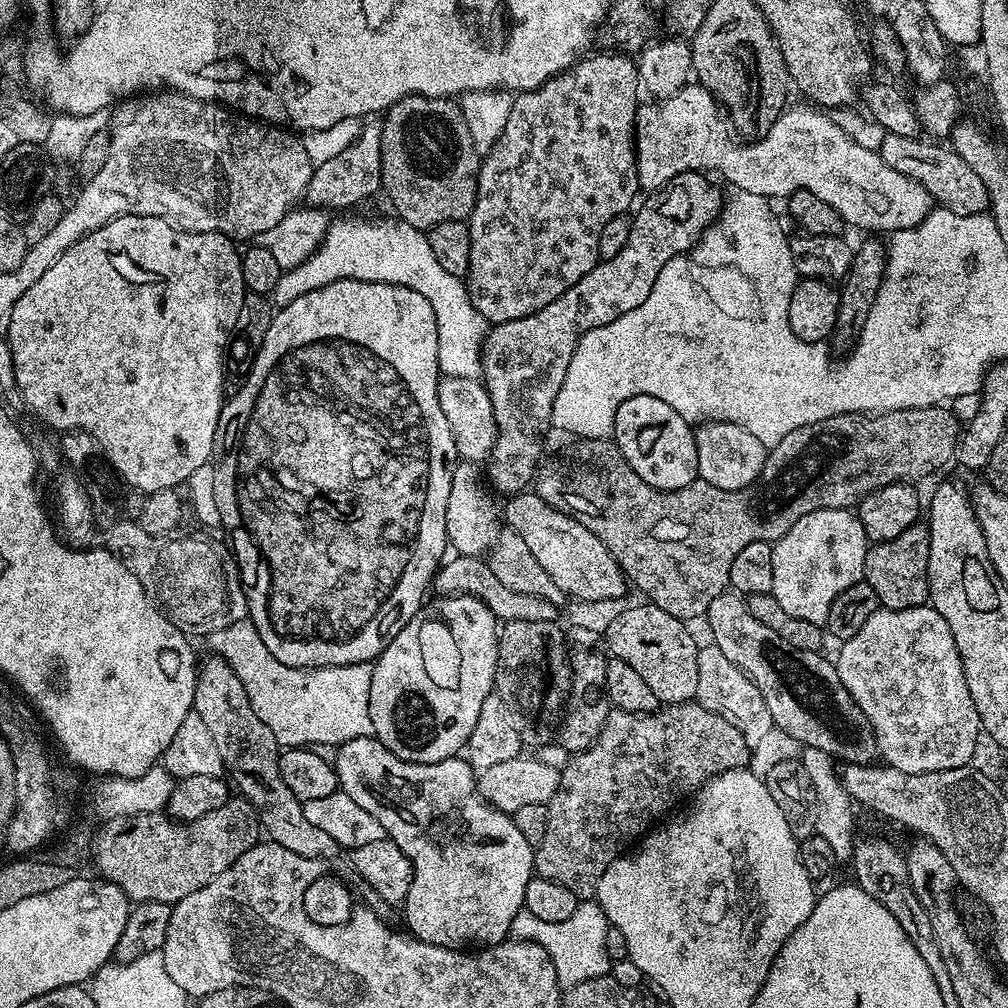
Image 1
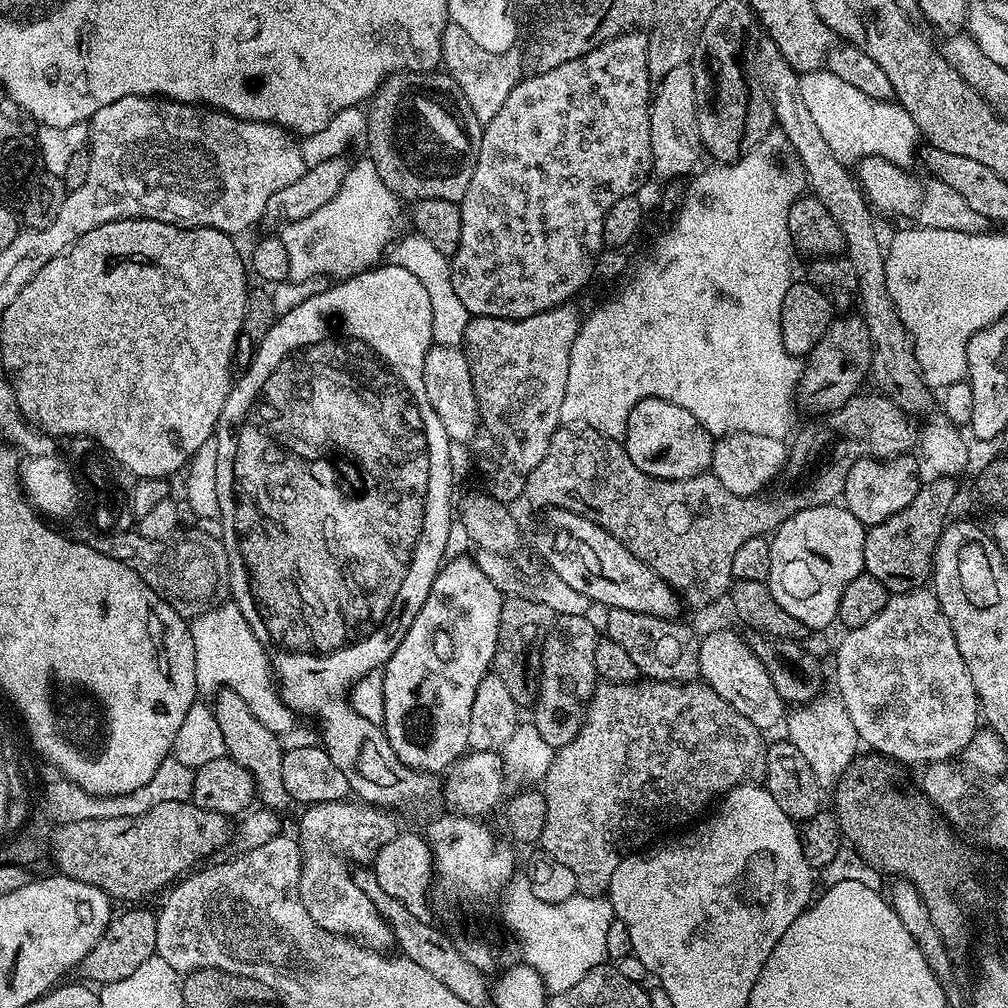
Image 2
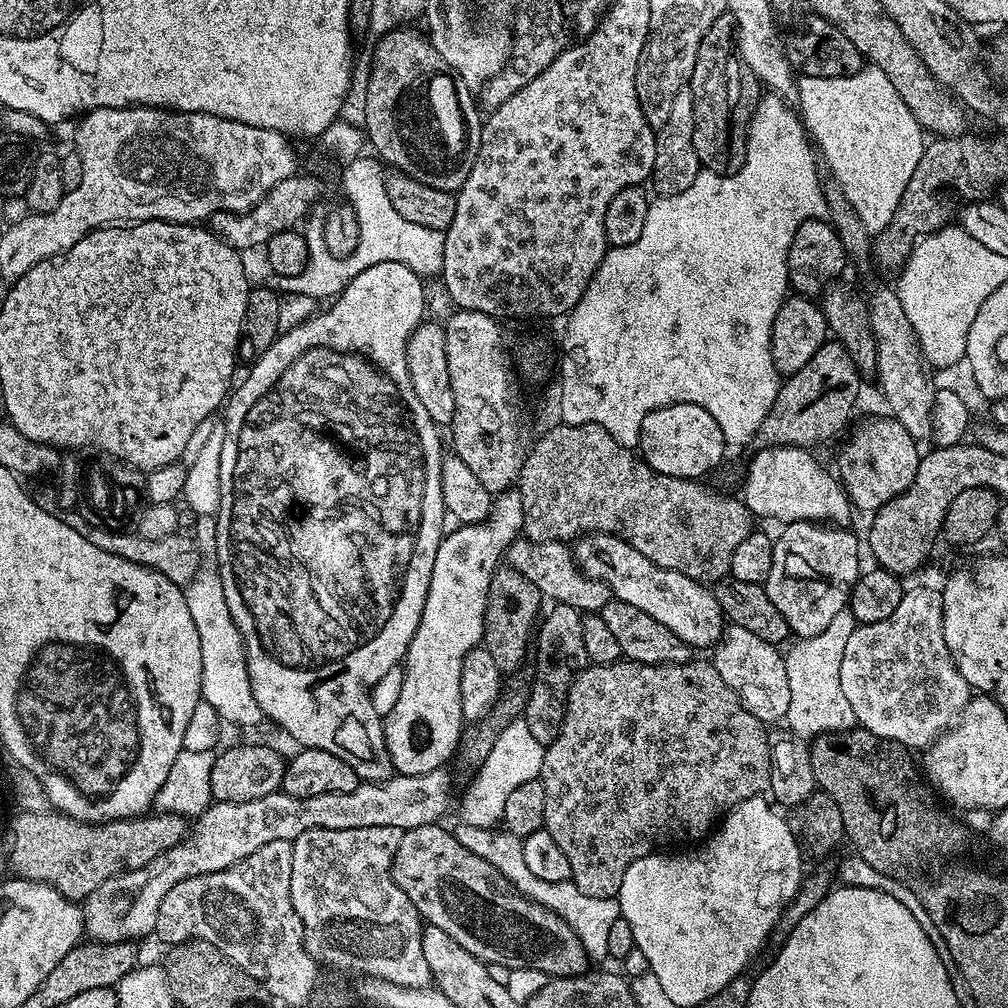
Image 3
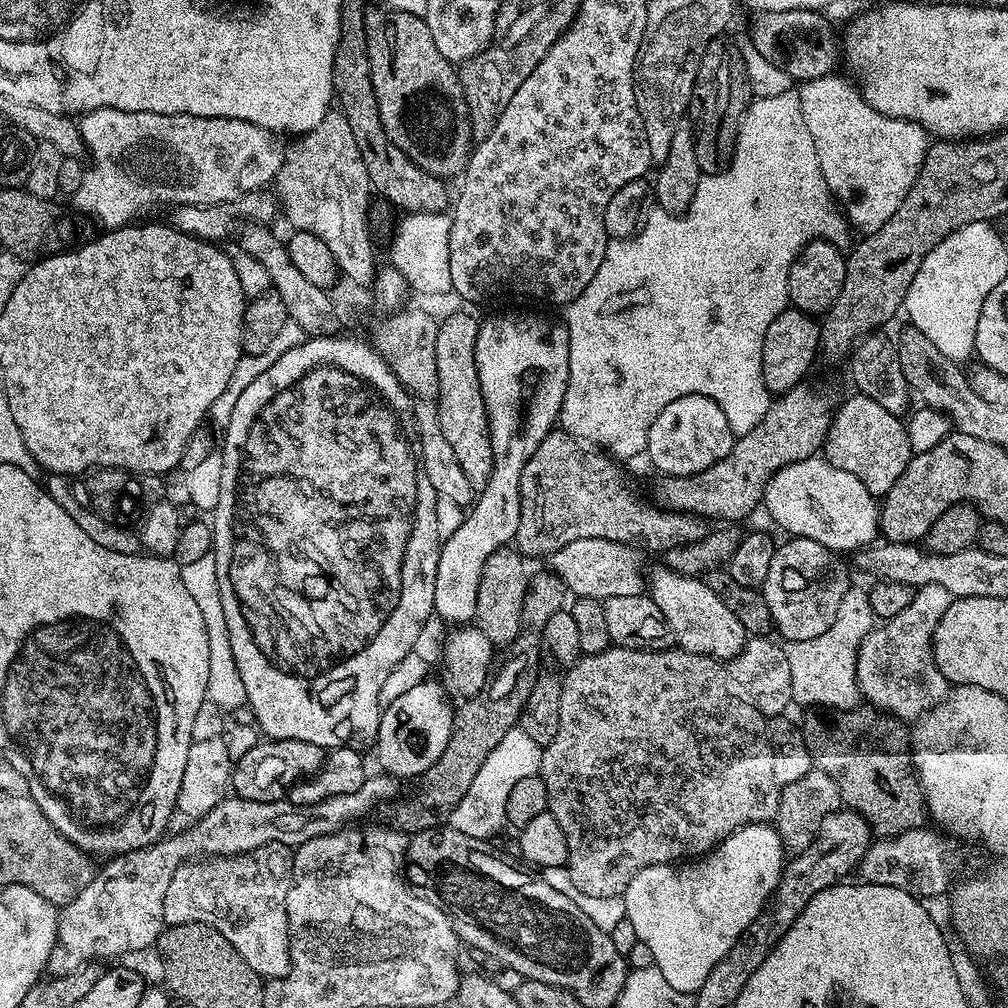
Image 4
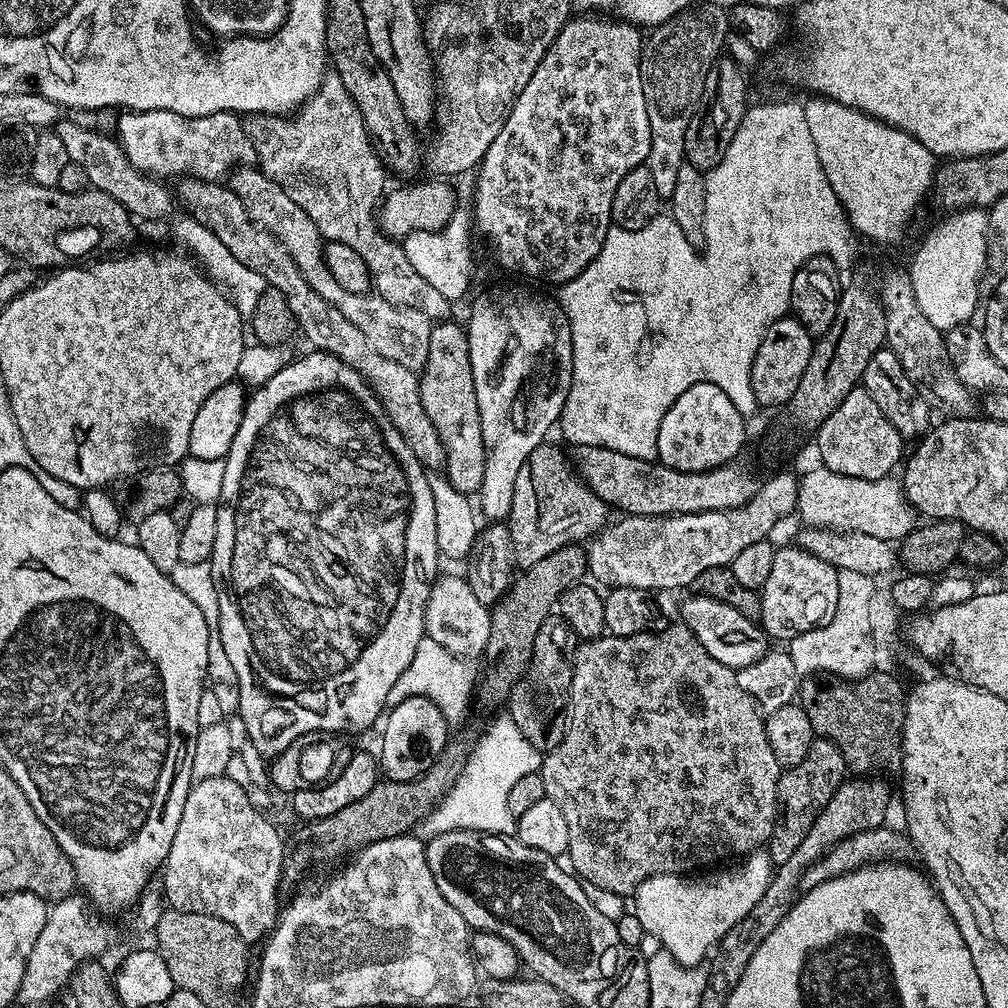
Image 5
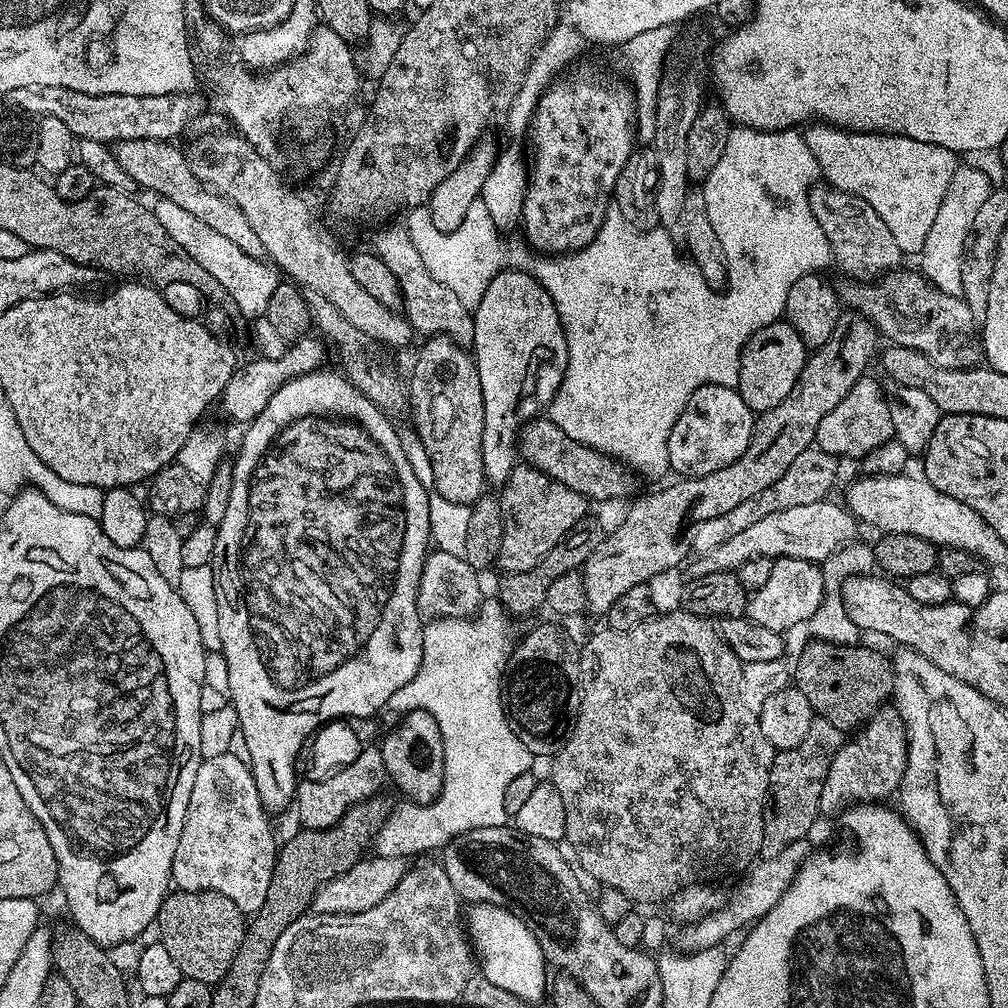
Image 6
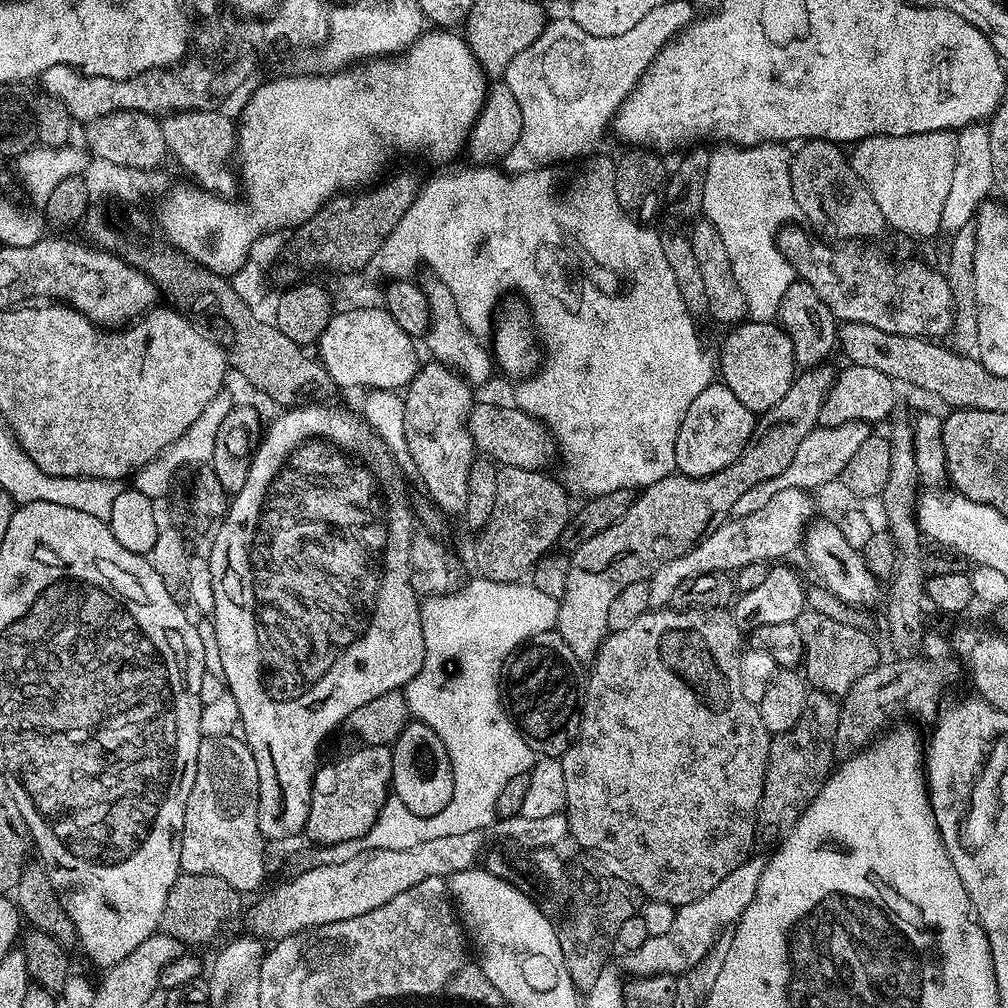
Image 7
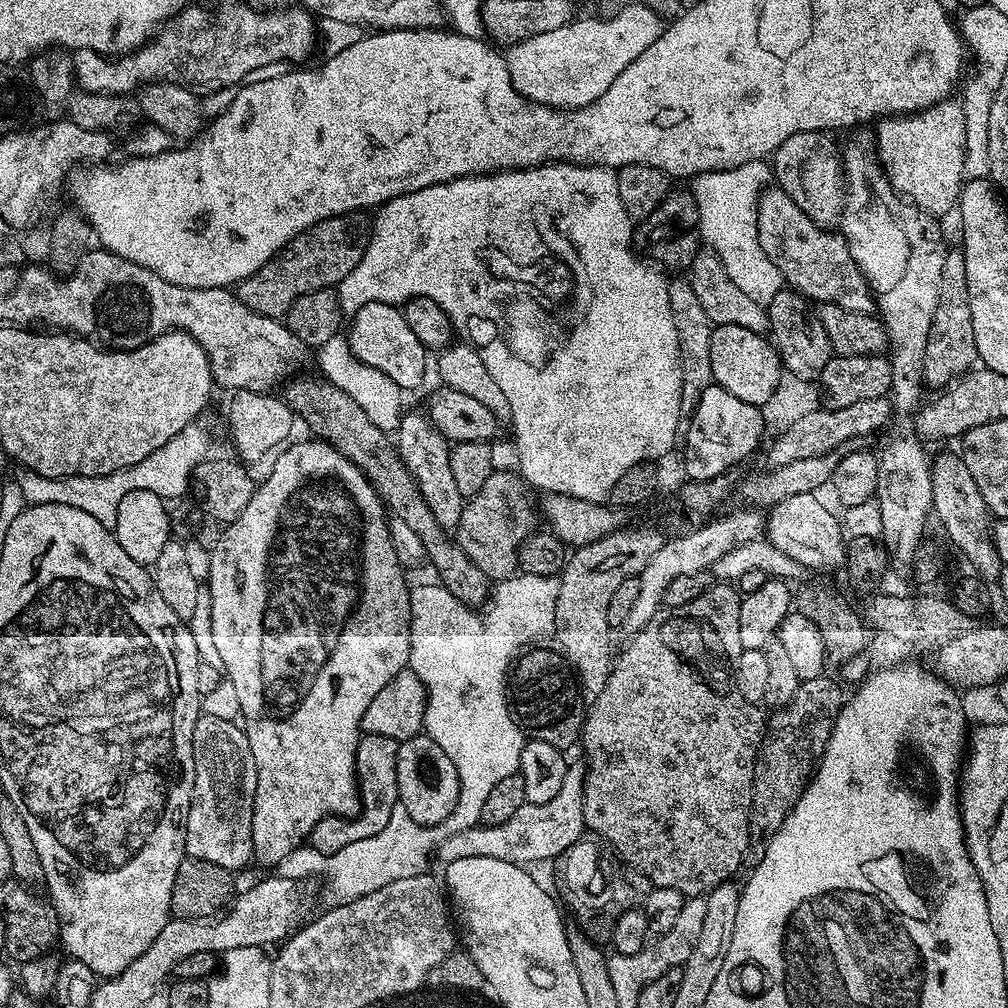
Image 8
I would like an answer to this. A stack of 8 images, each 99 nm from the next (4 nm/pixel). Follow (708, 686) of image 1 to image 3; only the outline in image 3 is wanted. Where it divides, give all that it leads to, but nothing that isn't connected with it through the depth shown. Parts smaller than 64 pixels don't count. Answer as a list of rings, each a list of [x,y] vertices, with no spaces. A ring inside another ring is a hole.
[[[728,624],[724,635],[714,645],[710,662],[718,670],[722,682],[744,704],[750,714],[772,726],[775,720],[783,721],[790,710],[790,682],[786,679],[786,666],[781,649],[770,642],[762,642],[743,626]]]

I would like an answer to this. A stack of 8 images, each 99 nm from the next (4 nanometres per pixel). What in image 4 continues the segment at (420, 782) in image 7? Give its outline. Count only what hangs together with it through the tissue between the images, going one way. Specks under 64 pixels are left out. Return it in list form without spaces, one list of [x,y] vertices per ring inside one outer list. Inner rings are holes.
[[[426,678],[418,686],[406,690],[406,694],[398,694],[398,698],[380,713],[374,753],[377,762],[384,767],[381,769],[389,776],[423,776],[425,770],[438,762],[438,754],[446,750],[446,742],[450,742],[454,704],[445,685],[432,679]]]

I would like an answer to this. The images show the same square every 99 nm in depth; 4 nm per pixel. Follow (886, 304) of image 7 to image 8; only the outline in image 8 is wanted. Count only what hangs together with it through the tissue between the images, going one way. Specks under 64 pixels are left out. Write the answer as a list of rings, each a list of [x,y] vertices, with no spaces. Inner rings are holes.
[[[779,186],[771,187],[759,193],[758,242],[762,242],[762,250],[766,250],[767,263],[773,264],[784,275],[785,285],[801,292],[817,305],[833,304],[842,306],[842,310],[875,313],[877,306],[872,295],[872,287],[868,285],[858,262],[854,262],[848,249],[848,241],[835,231],[818,227],[813,220],[806,218],[806,214],[802,214],[802,210],[798,210],[798,205],[795,204],[794,198],[790,198],[790,194],[783,192]]]

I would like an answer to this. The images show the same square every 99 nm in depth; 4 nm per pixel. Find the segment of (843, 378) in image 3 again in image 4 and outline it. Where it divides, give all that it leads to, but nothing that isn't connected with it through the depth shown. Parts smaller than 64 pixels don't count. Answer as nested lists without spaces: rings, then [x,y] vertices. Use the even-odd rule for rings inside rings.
[[[802,382],[788,392],[779,393],[754,430],[735,437],[730,454],[714,462],[714,466],[706,466],[706,470],[698,470],[698,474],[660,478],[656,484],[655,503],[669,512],[689,512],[708,522],[744,520],[755,508],[759,509],[770,478],[774,478],[782,466],[802,462],[823,449],[832,415],[841,403],[842,396],[836,393],[834,385],[808,383]]]

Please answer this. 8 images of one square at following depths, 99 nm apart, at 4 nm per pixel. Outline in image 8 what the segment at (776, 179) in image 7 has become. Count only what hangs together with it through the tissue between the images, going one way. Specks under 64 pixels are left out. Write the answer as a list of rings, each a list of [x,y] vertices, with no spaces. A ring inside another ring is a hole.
[[[704,172],[695,177],[694,191],[698,202],[698,218],[700,219],[700,235],[703,243],[716,253],[722,266],[726,266],[726,274],[750,298],[756,298],[759,304],[767,306],[785,287],[784,275],[773,264],[766,261],[766,250],[762,250],[762,242],[758,242],[758,202],[759,195],[753,194],[748,200],[748,216],[735,212],[730,205],[724,204],[723,179],[714,178],[713,173]],[[744,256],[757,256],[760,264],[744,264]]]

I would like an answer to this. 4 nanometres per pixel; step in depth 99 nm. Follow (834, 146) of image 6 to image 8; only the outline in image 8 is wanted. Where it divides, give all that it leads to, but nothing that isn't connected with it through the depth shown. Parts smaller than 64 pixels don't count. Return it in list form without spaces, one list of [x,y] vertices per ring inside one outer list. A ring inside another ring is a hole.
[[[949,98],[935,104],[924,112],[914,112],[911,116],[885,118],[875,125],[874,143],[885,176],[892,187],[905,200],[928,212],[934,217],[944,218],[948,211],[957,207],[964,175],[964,151],[966,150],[966,118],[964,105],[959,99]]]

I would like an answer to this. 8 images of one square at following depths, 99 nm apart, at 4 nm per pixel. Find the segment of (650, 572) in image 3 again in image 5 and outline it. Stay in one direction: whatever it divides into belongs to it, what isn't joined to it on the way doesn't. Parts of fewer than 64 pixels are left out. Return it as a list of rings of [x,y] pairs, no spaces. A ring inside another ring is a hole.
[[[692,594],[692,597],[680,608],[679,619],[702,642],[706,654],[710,658],[718,658],[722,666],[737,670],[746,666],[754,666],[758,658],[770,651],[770,640],[756,620],[746,618],[734,610],[734,606],[726,606],[726,602],[718,602],[709,596]]]

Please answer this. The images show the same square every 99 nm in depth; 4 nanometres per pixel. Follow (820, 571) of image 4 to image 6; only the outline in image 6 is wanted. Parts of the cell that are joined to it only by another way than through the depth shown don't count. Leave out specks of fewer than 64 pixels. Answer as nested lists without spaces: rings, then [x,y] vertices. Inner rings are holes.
[[[782,556],[773,559],[772,569],[770,570],[770,578],[762,586],[762,590],[751,593],[748,597],[747,619],[752,620],[758,626],[766,626],[766,630],[774,630],[781,634],[788,634],[791,628],[807,625],[813,614],[820,609],[825,598],[823,588],[823,574],[821,565],[811,560],[799,560],[798,558],[790,558]]]

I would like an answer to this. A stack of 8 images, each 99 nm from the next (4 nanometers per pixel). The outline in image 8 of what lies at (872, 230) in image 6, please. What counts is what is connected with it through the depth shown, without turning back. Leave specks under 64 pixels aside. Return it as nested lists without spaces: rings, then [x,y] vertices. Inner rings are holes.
[[[827,132],[794,134],[794,138],[786,138],[786,142],[782,142],[782,146],[778,146],[778,150],[772,153],[770,157],[772,172],[776,175],[775,183],[783,192],[790,194],[790,198],[794,198],[795,204],[798,205],[798,210],[802,210],[802,214],[806,214],[806,218],[813,220],[818,227],[827,229],[839,225],[840,215],[844,213],[846,199],[842,152],[838,144],[836,148],[836,144],[832,139],[833,137]]]

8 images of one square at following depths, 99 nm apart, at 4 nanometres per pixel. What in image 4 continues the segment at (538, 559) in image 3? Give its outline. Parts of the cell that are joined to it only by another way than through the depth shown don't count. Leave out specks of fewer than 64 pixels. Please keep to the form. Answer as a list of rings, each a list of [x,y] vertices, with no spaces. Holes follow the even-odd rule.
[[[578,538],[553,552],[547,557],[546,564],[555,576],[560,577],[573,597],[585,596],[603,602],[606,598],[618,598],[625,594],[641,594],[640,564],[632,548],[631,543],[618,540]]]

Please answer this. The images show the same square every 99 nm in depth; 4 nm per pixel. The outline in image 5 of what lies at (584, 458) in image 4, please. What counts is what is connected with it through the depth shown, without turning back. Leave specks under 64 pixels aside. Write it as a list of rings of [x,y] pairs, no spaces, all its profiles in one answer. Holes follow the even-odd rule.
[[[552,442],[542,443],[532,451],[530,458],[526,458],[526,463],[518,474],[518,482],[514,482],[514,502],[506,521],[510,530],[513,561],[521,569],[526,569],[534,566],[534,562],[542,562],[546,554],[554,554],[554,550],[575,545],[575,540],[587,541],[609,523],[608,515],[608,505],[604,504],[602,498],[598,498],[598,494],[594,494],[594,490],[590,490],[590,486],[580,481],[566,452],[555,448]]]

